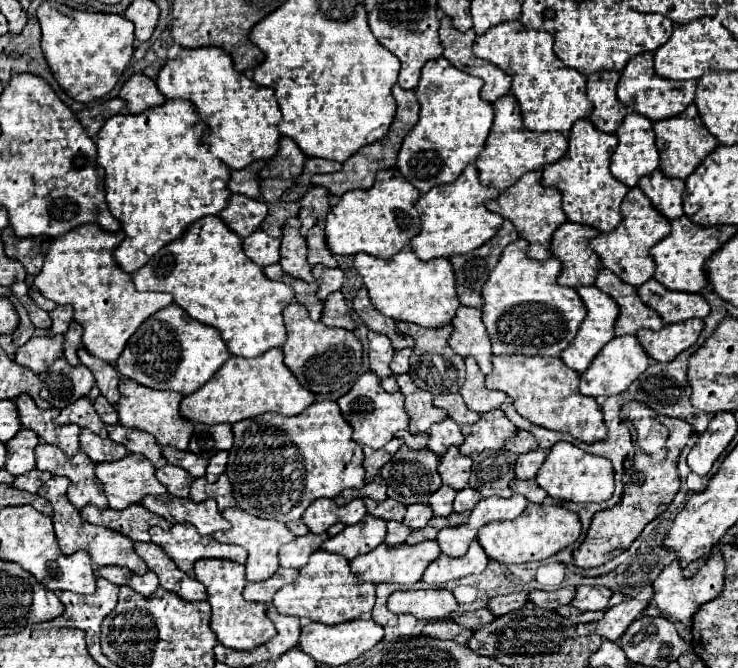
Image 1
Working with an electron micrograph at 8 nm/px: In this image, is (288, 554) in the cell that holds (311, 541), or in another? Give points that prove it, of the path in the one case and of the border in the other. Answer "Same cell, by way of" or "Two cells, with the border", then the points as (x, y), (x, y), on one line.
Same cell, by way of (300, 546)

